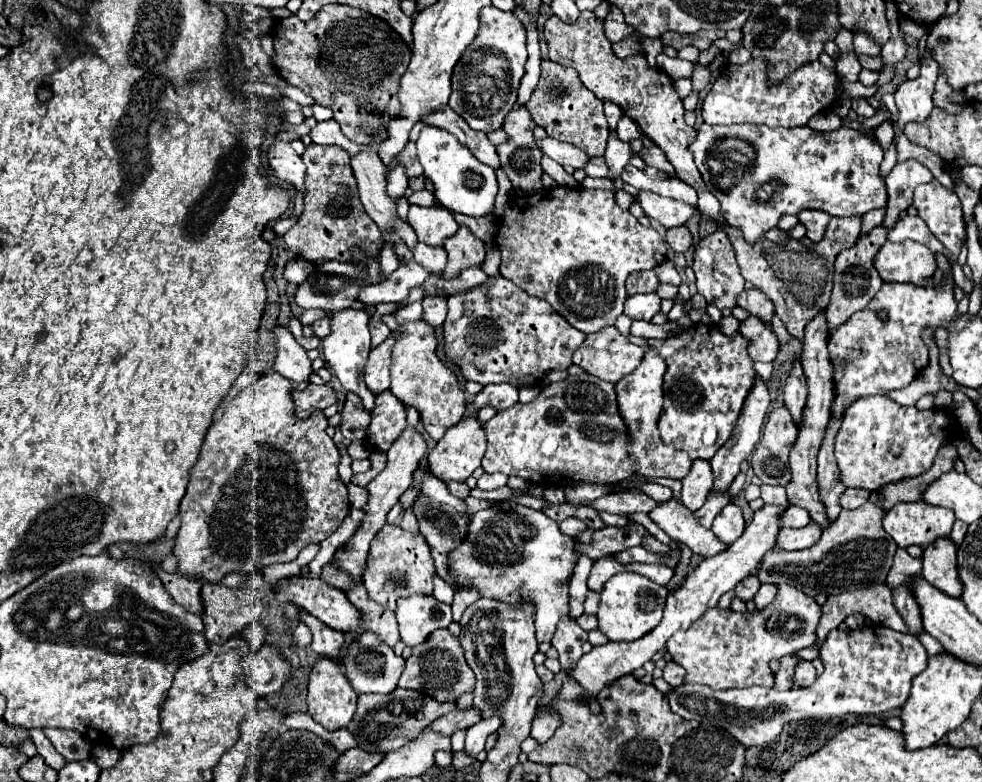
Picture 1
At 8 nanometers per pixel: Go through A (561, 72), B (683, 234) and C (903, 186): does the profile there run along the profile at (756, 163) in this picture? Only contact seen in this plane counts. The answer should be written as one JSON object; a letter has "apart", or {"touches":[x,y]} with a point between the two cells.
{"A":"apart","B":"apart","C":{"touches":[886,192]}}

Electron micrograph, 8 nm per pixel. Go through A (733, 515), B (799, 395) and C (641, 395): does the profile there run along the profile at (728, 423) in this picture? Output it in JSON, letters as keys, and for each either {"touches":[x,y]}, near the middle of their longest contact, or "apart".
{"A":"apart","B":"apart","C":{"touches":[662,406]}}

